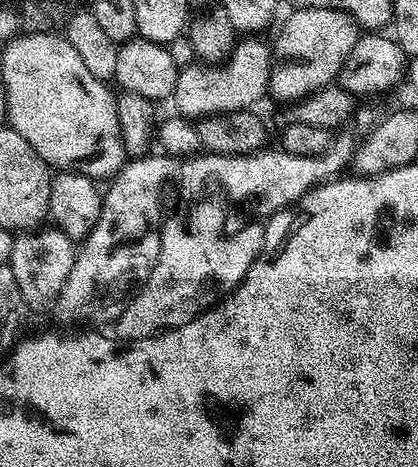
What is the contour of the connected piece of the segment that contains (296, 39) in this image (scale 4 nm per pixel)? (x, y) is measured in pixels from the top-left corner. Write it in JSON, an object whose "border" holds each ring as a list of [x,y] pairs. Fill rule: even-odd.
{"border":[[[297,8],[289,13],[284,20],[284,25],[280,28],[280,33],[276,36],[272,71],[268,73],[270,96],[276,100],[284,100],[283,102],[303,100],[311,92],[316,92],[319,88],[333,83],[339,77],[350,50],[354,50],[354,42],[362,35],[361,29],[351,16],[338,12],[334,8]]]}

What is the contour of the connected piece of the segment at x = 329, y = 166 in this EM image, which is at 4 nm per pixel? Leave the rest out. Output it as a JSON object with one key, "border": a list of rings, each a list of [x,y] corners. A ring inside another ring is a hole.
{"border":[[[329,147],[321,156],[299,156],[283,150],[265,150],[252,153],[256,160],[244,160],[244,164],[236,164],[232,160],[232,176],[228,176],[228,164],[220,160],[219,198],[226,196],[240,196],[240,206],[248,200],[248,196],[260,196],[260,210],[256,216],[267,218],[273,212],[281,212],[283,208],[290,208],[303,198],[310,189],[339,177],[343,168],[349,167],[353,149]],[[240,172],[240,176],[236,176]]]}

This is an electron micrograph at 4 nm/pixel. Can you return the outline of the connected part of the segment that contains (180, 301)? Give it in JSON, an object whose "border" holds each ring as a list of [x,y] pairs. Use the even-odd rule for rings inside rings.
{"border":[[[172,214],[163,219],[160,226],[160,248],[151,272],[143,279],[133,296],[121,307],[113,326],[115,337],[122,342],[145,340],[160,331],[180,327],[196,315],[210,308],[235,288],[256,260],[264,245],[265,232],[261,223],[248,224],[235,233],[228,234],[226,242],[220,242],[214,234],[196,232],[204,220],[192,220],[186,228],[176,223],[186,221],[182,214]],[[186,232],[196,232],[186,238]]]}

